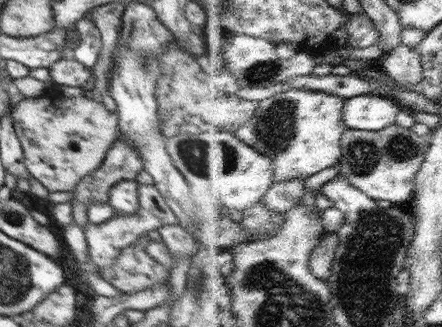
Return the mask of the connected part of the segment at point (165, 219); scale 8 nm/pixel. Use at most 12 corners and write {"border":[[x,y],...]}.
{"border":[[139,184],[140,207],[83,228],[98,270],[148,231],[178,225],[155,185]]}

